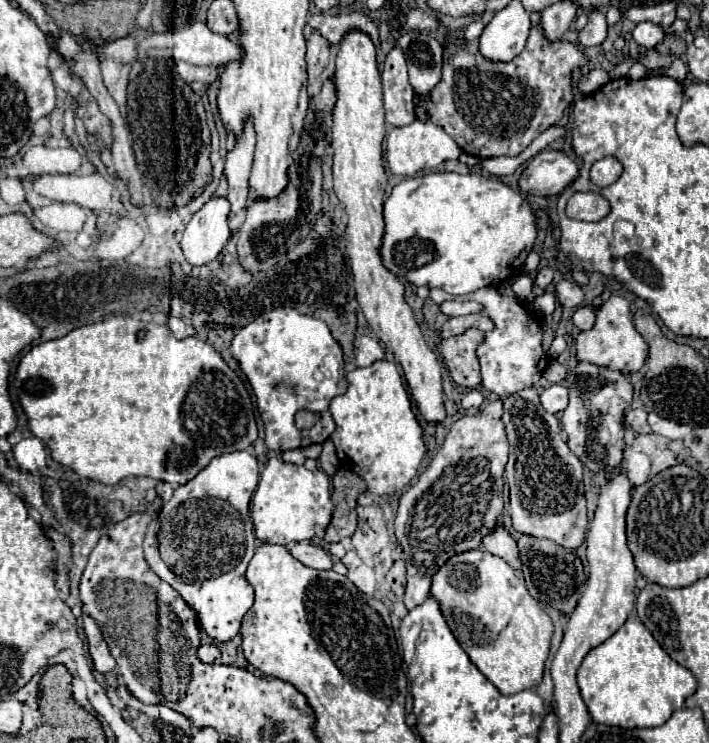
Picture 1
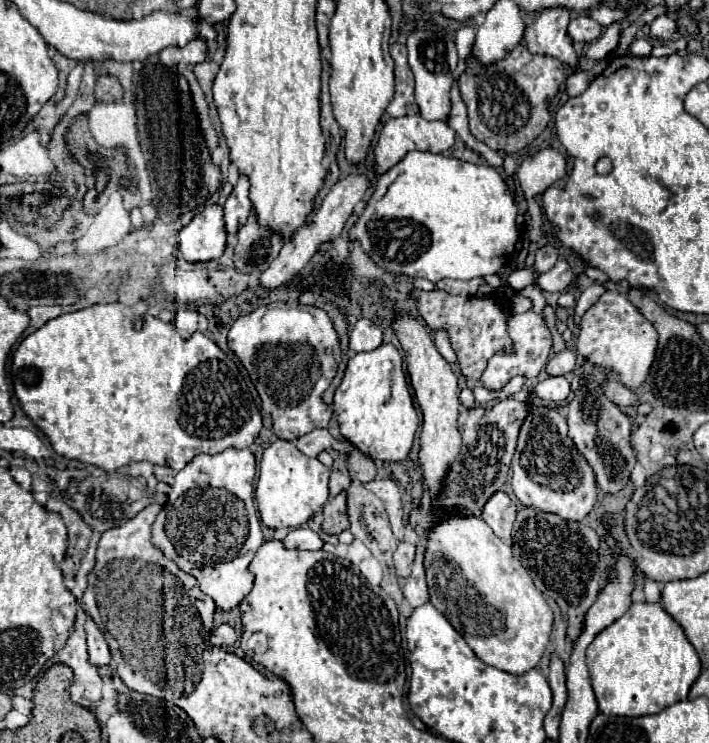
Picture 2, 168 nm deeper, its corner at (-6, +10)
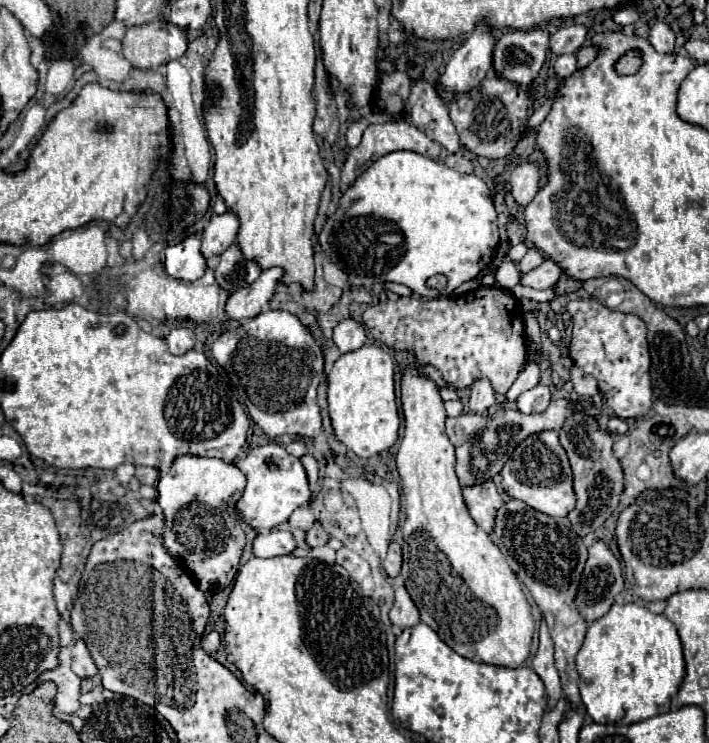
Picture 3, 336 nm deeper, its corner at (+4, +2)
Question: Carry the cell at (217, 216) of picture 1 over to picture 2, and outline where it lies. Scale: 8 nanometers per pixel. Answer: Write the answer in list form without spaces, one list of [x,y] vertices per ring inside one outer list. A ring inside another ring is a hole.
[[[207,205],[195,219],[179,231],[179,251],[185,261],[215,261],[225,251],[227,233],[223,229],[223,209]]]

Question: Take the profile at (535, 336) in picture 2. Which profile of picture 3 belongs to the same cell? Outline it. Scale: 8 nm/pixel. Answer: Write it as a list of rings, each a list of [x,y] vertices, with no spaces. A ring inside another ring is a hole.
[[[477,379],[471,385],[471,395],[469,395],[469,409],[473,413],[487,411],[495,403],[495,391],[489,379]]]

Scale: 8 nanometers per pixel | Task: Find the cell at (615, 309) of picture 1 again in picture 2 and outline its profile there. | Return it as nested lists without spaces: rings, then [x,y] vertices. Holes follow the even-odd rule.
[[[605,291],[599,301],[583,315],[577,337],[577,351],[589,363],[617,373],[623,385],[635,389],[641,387],[649,375],[657,353],[657,331],[625,295],[619,291]]]

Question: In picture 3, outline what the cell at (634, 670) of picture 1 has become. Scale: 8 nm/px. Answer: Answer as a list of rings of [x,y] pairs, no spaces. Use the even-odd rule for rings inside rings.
[[[635,603],[613,605],[607,615],[589,625],[583,647],[575,657],[575,665],[579,671],[579,691],[585,711],[595,723],[601,725],[627,725],[633,721],[643,721],[645,717],[655,717],[657,713],[667,713],[671,697],[677,693],[685,677],[683,647],[675,625],[667,617],[655,615]]]

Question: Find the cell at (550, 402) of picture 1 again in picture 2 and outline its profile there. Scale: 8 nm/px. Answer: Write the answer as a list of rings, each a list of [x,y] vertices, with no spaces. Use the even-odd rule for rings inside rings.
[[[547,377],[533,387],[535,397],[549,401],[549,403],[563,403],[567,399],[569,391],[571,389],[569,389],[567,377]]]

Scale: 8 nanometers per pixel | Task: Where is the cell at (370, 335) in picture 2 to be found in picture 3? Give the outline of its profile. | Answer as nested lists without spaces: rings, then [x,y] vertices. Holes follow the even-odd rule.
[[[345,319],[335,327],[333,333],[333,341],[339,347],[341,353],[349,353],[355,351],[359,347],[365,345],[367,335],[365,335],[365,327],[353,319]]]

